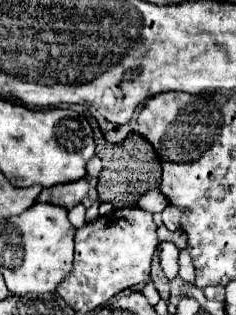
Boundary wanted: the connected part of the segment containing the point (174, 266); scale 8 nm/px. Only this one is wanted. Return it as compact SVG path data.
M160 242L158 246L160 250L160 264L162 264L162 270L164 274L168 276L168 280L174 280L178 276L178 248L172 244L172 242Z

